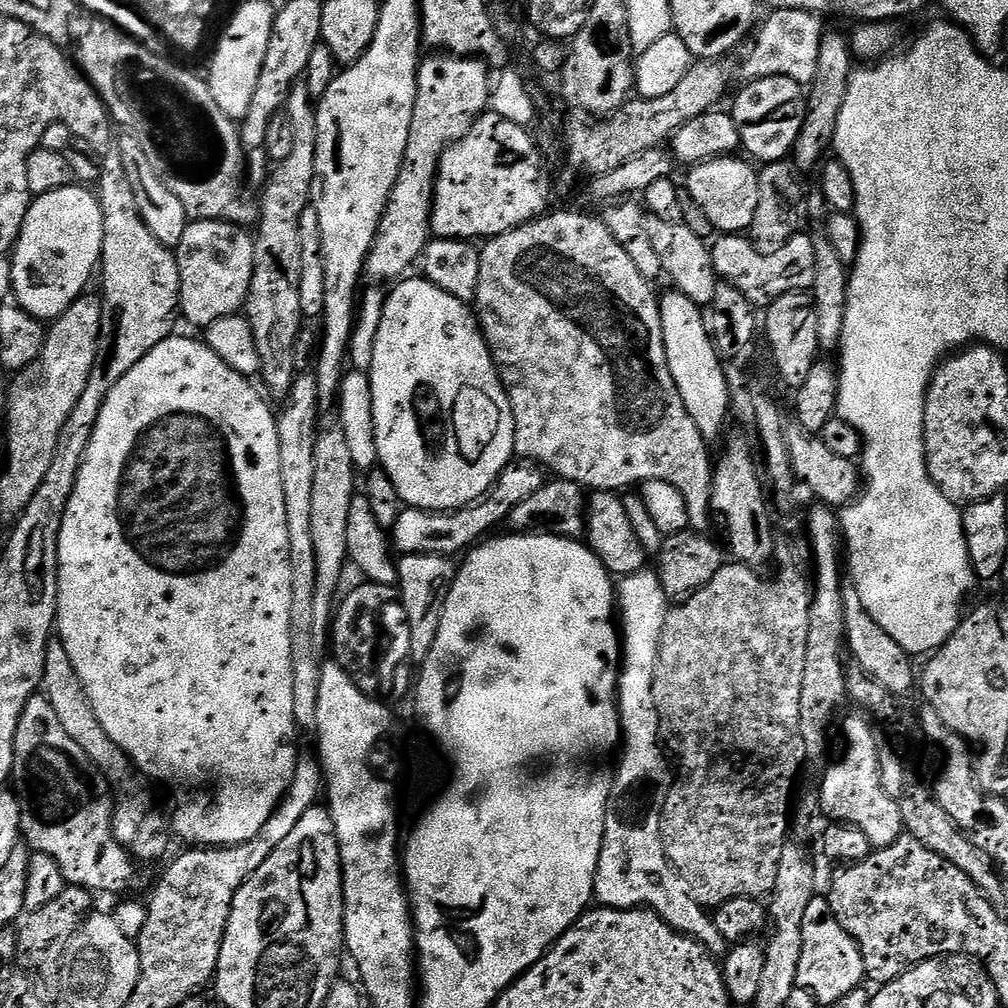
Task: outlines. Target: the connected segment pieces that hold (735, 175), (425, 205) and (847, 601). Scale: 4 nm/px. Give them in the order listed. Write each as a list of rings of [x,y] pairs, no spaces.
[[[725,155],[711,158],[693,165],[689,169],[686,182],[689,194],[702,210],[707,220],[722,234],[740,234],[753,224],[756,208],[759,204],[759,180],[756,168],[740,157]]]
[[[432,54],[420,65],[420,73],[416,75],[416,101],[414,114],[410,122],[410,138],[406,142],[406,154],[398,174],[398,182],[394,182],[394,190],[388,199],[386,210],[382,214],[382,222],[376,231],[368,260],[364,264],[367,279],[372,282],[392,280],[396,282],[405,275],[404,272],[412,263],[419,261],[424,254],[424,248],[432,236],[432,195],[436,193],[436,171],[444,152],[454,142],[462,139],[474,126],[474,122],[482,115],[490,104],[490,68],[479,58],[454,56],[451,54]]]
[[[850,580],[845,581],[843,586],[843,610],[846,644],[851,657],[852,654],[855,657],[855,663],[897,698],[903,698],[912,688],[914,690],[916,673],[914,674],[911,655],[870,618],[857,588]]]

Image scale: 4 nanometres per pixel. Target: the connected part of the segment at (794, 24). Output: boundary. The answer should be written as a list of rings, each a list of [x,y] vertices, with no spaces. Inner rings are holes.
[[[776,8],[769,11],[768,21],[759,25],[752,49],[744,60],[745,77],[748,80],[757,80],[767,76],[785,76],[794,78],[802,86],[810,86],[818,70],[818,50],[822,38],[826,34],[826,27],[819,15],[814,12],[803,12],[801,9]]]

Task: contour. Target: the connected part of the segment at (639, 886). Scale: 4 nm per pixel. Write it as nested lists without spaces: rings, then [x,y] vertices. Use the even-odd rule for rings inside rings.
[[[629,787],[621,796],[619,793],[609,803],[604,815],[602,850],[592,887],[595,903],[605,908],[649,909],[658,913],[683,936],[694,938],[699,944],[706,946],[709,952],[723,953],[726,941],[722,934],[718,934],[713,913],[694,899],[688,883],[676,873],[676,868],[668,861],[660,833],[658,800],[652,797],[650,789],[640,787]],[[628,820],[648,820],[648,824],[644,824],[644,828],[632,828]]]

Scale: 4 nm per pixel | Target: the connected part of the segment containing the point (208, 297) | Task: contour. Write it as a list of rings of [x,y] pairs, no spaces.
[[[193,220],[182,234],[182,240],[174,248],[178,270],[180,271],[180,306],[179,311],[200,330],[218,322],[218,318],[235,316],[248,303],[248,291],[254,274],[254,240],[240,229],[239,223],[228,220]]]

